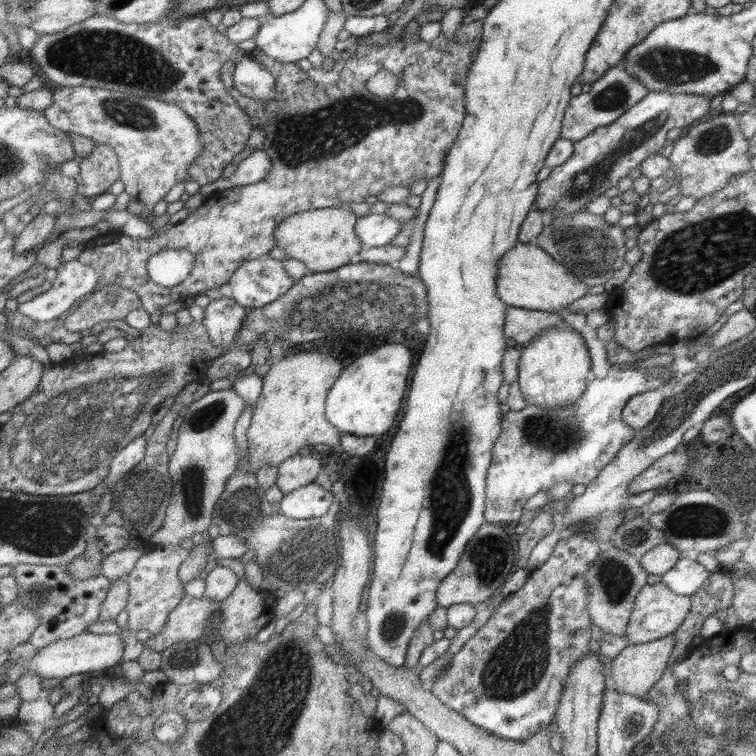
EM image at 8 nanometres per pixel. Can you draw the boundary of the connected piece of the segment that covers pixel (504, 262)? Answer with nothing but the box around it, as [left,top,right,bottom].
[495,241,589,313]

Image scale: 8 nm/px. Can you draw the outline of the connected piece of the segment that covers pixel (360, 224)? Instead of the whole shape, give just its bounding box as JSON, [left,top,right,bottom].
[353,213,401,248]

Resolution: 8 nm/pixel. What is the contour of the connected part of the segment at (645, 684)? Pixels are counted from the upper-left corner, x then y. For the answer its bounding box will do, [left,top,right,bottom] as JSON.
[608,634,675,700]

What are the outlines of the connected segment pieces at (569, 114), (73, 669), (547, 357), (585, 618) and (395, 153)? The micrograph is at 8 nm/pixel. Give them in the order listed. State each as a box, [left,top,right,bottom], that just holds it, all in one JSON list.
[[560,63,647,144],[4,632,123,685],[517,327,591,408],[428,533,603,741],[78,16,482,325]]

